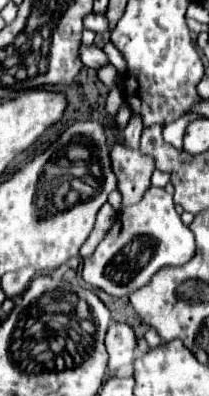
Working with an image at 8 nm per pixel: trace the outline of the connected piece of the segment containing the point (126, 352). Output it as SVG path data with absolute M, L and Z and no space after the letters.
M113 322L105 336L105 348L109 354L109 370L117 370L123 364L133 362L135 334L127 324Z

